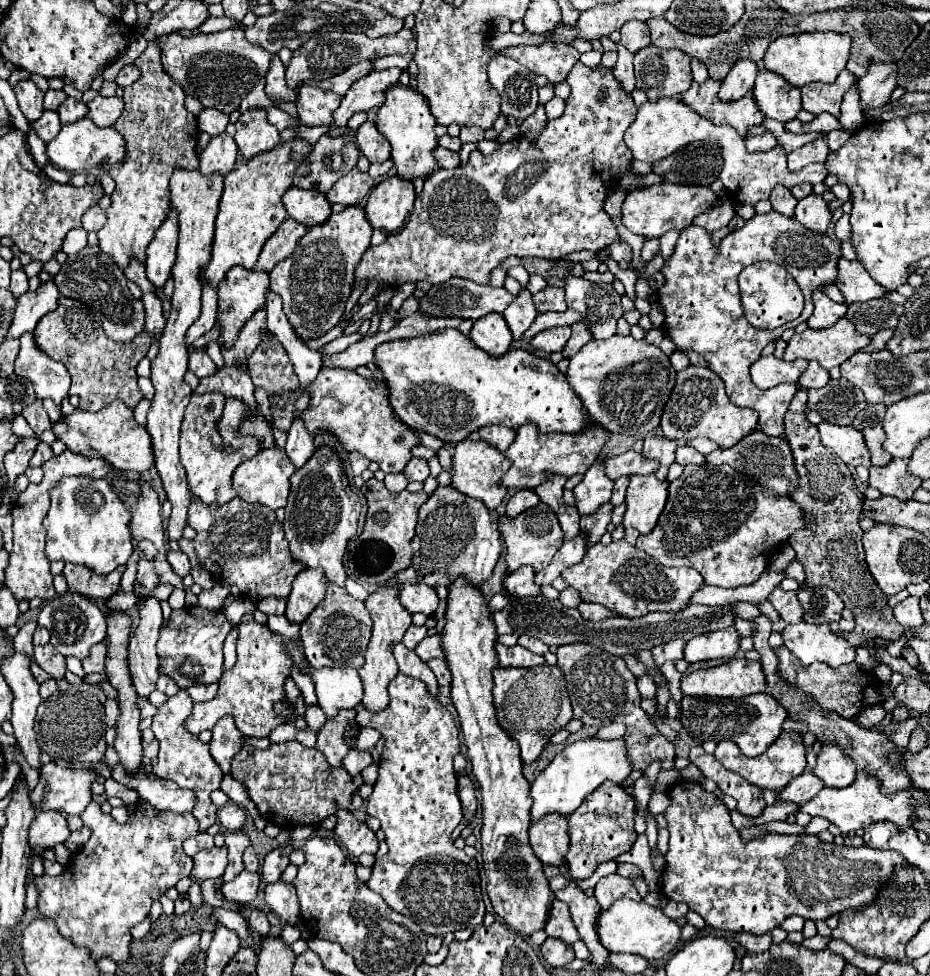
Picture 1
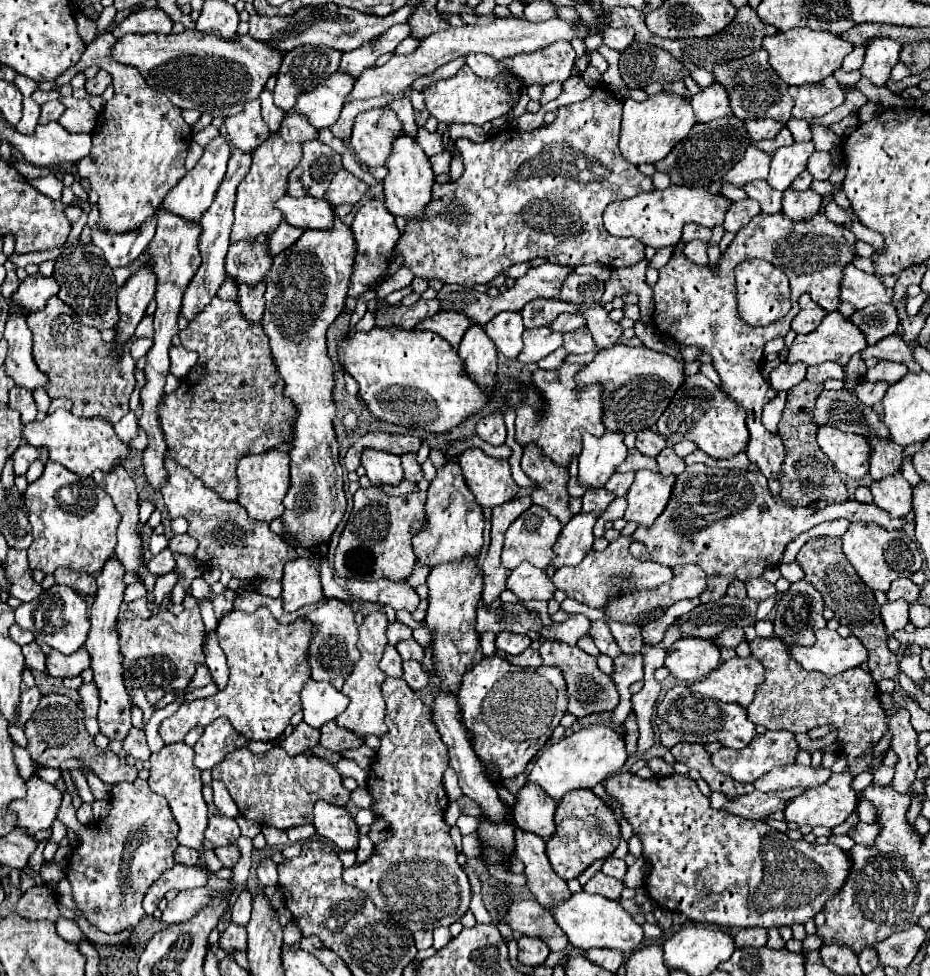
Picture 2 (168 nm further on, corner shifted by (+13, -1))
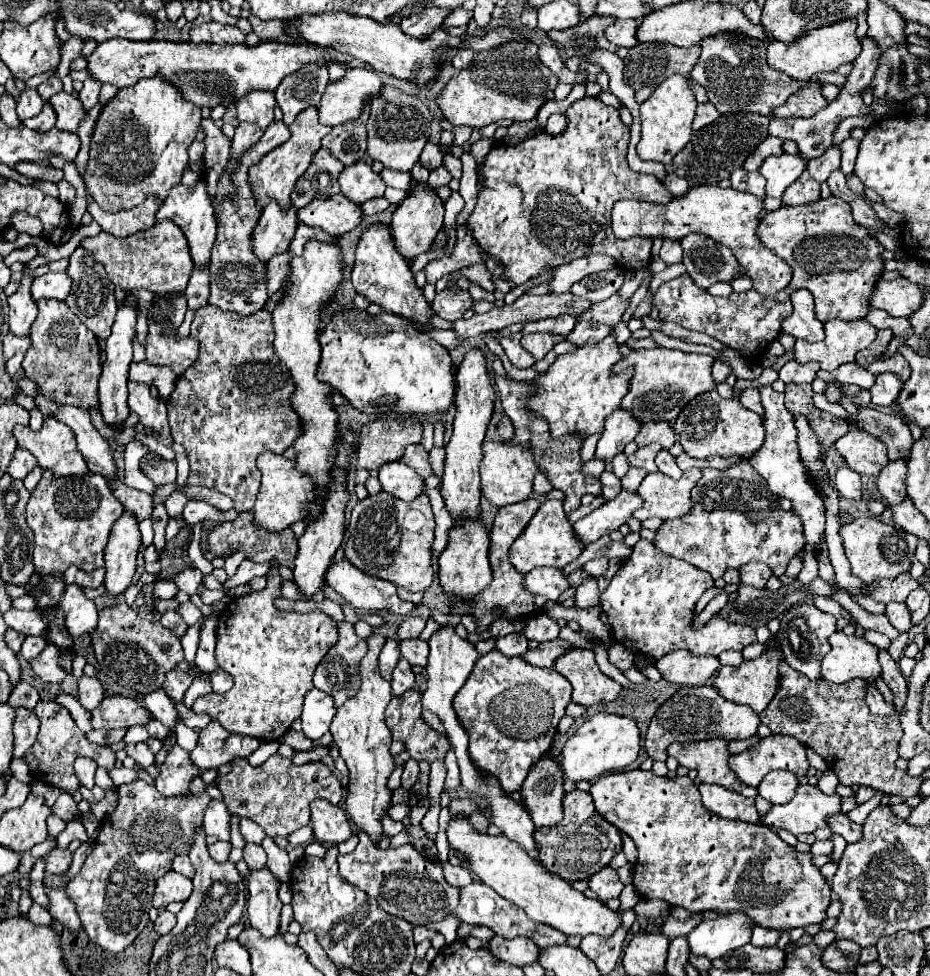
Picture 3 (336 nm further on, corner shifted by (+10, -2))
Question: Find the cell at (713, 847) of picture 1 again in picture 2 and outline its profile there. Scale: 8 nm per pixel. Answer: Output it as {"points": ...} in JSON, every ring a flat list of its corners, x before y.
{"points":[[619,772,605,780,607,792,623,808,633,830,643,842,643,856,651,868,645,878,649,898,671,912,685,914,695,924,715,924,721,928,773,928,805,924,815,918,827,900,839,892,851,872,851,858,833,844,809,844,807,840,791,840,787,834,767,826,761,820,743,820,711,808,709,798,697,788,697,782,681,776,655,776,643,780,631,772]]}

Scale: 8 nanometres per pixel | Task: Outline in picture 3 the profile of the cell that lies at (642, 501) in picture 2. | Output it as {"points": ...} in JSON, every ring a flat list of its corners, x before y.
{"points":[[700,469,682,473,678,481,662,473,650,473,638,487,638,495,642,497,644,505,634,513,634,517,640,521,650,517,660,517,664,521,684,517,692,509,690,491,698,477,702,477]]}

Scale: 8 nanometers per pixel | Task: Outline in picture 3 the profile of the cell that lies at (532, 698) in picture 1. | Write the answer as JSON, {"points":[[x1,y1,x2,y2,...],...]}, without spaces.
{"points":[[496,651,482,655,452,701,456,717,468,733,468,755,474,765,482,773,498,777,504,793,520,791,530,767,550,749,570,695,572,685,554,669,534,667,522,657,508,659]]}

